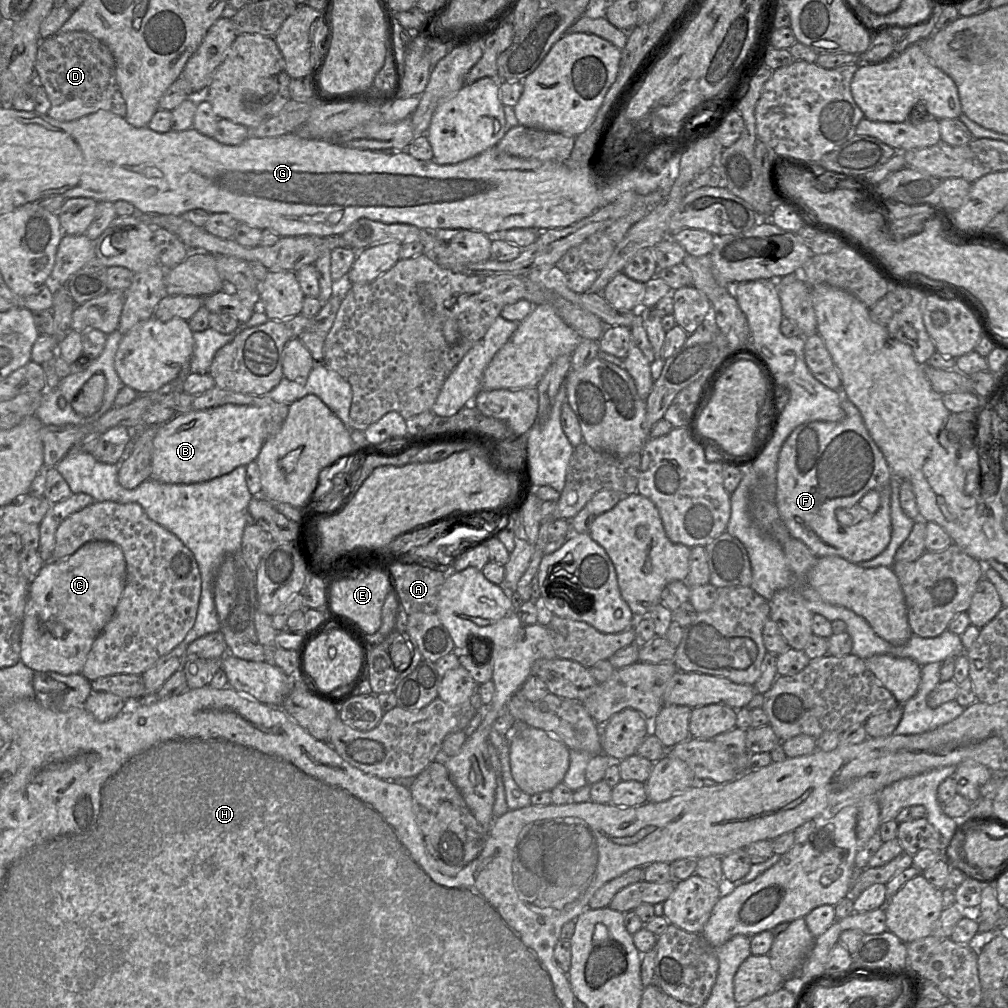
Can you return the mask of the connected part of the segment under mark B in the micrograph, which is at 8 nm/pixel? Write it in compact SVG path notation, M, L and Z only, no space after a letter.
M225 404L177 414L155 435L150 478L171 484L206 482L255 461L265 440L264 411L257 407Z

